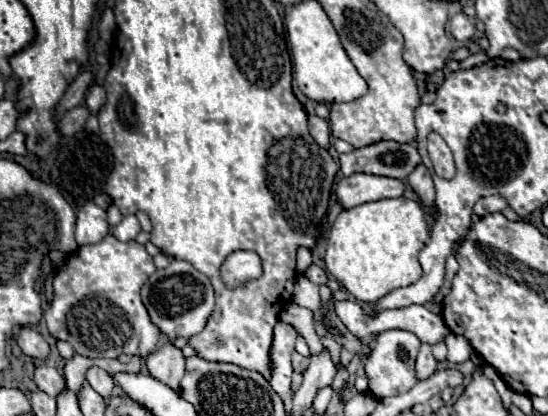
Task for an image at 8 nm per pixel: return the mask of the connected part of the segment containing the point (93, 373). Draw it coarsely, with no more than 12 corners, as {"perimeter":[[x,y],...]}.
{"perimeter":[[100,367],[86,371],[86,381],[104,399],[110,397],[114,381]]}

